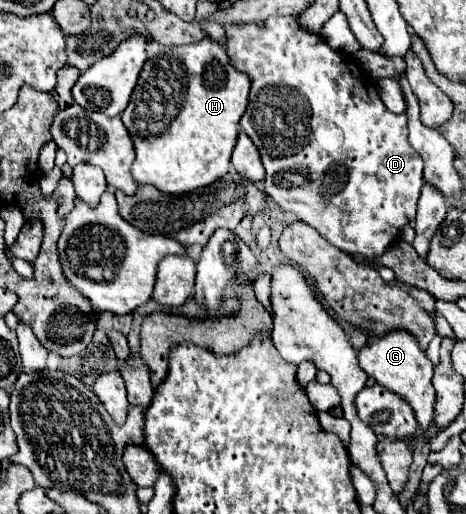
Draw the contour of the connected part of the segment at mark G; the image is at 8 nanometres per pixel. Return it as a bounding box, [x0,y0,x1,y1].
[359,330,435,430]

